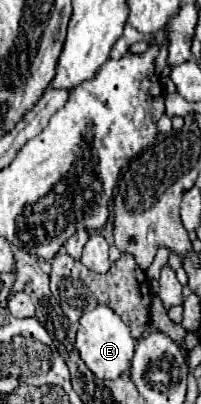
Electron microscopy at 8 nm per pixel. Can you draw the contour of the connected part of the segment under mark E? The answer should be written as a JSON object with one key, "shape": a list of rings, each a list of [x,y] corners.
{"shape":[[[97,306],[89,312],[85,312],[79,318],[79,330],[77,330],[77,342],[75,348],[79,350],[81,360],[87,364],[87,368],[103,380],[115,380],[123,372],[129,370],[135,340],[129,334],[127,324],[109,308],[109,306]]]}

